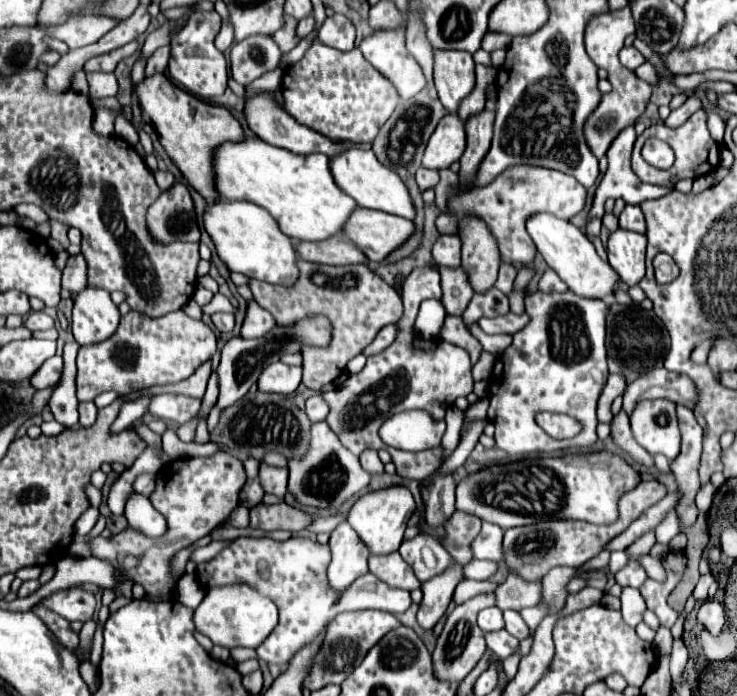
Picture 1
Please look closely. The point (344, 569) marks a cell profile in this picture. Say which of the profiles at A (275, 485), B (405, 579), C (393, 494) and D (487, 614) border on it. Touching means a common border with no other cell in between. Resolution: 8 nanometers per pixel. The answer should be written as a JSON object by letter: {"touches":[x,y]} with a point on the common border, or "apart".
{"A":"apart","B":{"touches":[367,562]},"C":{"touches":[358,536]},"D":"apart"}

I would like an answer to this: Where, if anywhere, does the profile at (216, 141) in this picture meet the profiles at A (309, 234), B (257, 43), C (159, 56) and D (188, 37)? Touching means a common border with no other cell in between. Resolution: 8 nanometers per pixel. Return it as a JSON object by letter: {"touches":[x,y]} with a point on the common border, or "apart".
{"A":{"touches":[214,163]},"B":"apart","C":{"touches":[154,74]},"D":{"touches":[187,90]}}

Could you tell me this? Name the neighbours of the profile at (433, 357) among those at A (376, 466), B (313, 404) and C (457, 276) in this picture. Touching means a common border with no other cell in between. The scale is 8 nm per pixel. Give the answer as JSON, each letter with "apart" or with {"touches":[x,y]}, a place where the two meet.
{"A":{"touches":[367,449]},"B":{"touches":[326,404]},"C":{"touches":[439,281]}}

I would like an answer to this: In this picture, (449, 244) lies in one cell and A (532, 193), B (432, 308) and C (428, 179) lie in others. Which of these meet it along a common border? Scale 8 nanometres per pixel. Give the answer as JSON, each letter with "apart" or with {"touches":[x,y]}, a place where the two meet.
{"A":{"touches":[449,234]},"B":"apart","C":"apart"}

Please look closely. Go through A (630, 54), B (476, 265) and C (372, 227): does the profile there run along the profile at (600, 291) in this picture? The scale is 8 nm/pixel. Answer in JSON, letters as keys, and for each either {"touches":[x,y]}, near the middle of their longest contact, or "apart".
{"A":"apart","B":"apart","C":"apart"}

